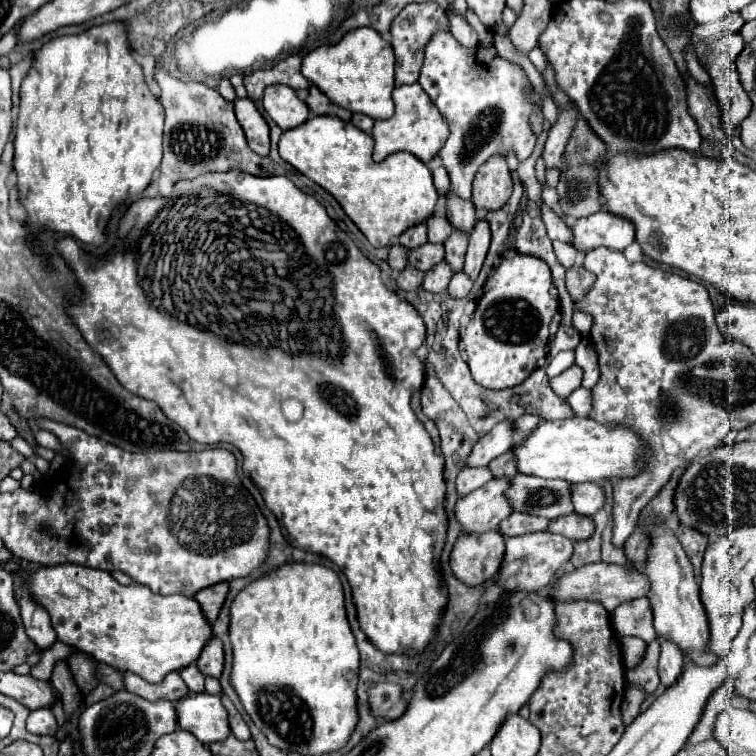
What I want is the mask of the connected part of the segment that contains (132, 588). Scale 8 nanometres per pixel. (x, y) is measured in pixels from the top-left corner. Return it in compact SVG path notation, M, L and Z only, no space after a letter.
M81 564L47 566L35 572L29 570L29 576L29 590L33 592L37 602L41 602L41 606L45 606L45 610L49 612L51 624L57 632L57 640L93 656L99 662L109 664L115 670L135 672L147 682L159 684L167 674L179 672L189 664L197 662L203 648L213 638L211 624L203 616L203 610L195 598L187 598L183 594L159 596L153 594L147 586L135 582L123 586L117 580L113 580L109 572L93 570Z

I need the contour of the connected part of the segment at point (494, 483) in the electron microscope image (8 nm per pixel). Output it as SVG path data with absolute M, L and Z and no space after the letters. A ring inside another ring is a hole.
M493 478L479 490L461 496L455 506L457 520L463 526L463 532L487 532L495 530L501 520L505 520L511 512L511 500L505 496L509 490L511 480L509 478Z

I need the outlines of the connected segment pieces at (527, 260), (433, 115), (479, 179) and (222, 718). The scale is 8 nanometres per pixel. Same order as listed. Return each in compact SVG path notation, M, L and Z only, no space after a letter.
M517 254L515 258L503 258L501 264L493 270L493 274L487 278L483 286L483 296L477 302L473 320L461 334L461 342L467 352L467 364L477 384L495 390L513 388L521 384L537 368L537 360L543 358L543 346L547 344L549 338L551 318L557 310L557 300L551 296L551 286L553 278L549 266L541 258L531 254Z
M419 82L397 86L393 90L393 102L395 102L395 114L387 120L375 120L373 124L371 132L375 140L373 160L381 162L385 156L393 152L411 152L423 162L429 162L447 140L447 124L443 122L443 116L439 114L439 110L435 110L435 104L427 96L427 92L419 86Z
M493 154L483 166L479 166L473 178L473 204L481 210L499 210L511 196L513 182L505 158Z
M201 692L191 694L177 704L179 728L191 732L199 742L223 742L231 736L229 716L219 696Z

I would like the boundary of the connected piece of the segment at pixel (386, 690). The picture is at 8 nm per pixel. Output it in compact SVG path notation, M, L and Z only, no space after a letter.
M379 682L369 688L369 694L371 694L371 708L373 708L375 716L391 720L391 718L397 718L399 714L403 714L407 700L401 694L399 686L387 686L387 684Z

